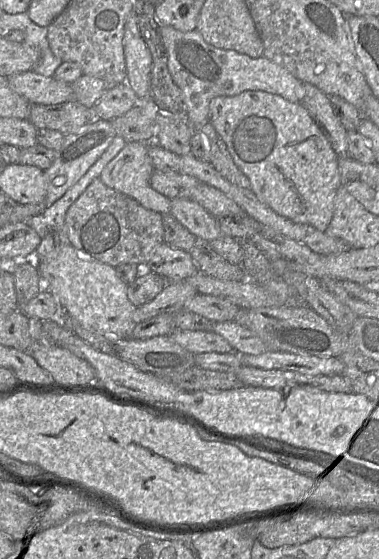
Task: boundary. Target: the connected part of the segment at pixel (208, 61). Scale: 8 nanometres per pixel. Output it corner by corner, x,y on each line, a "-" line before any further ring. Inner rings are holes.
159,25
160,35
168,54
168,68
173,81
182,93
183,114
193,132
209,122
210,102
220,96
236,96
245,91
262,91
301,103
305,85
284,67
265,57
251,58
234,50
216,48
207,43
195,29
179,31

